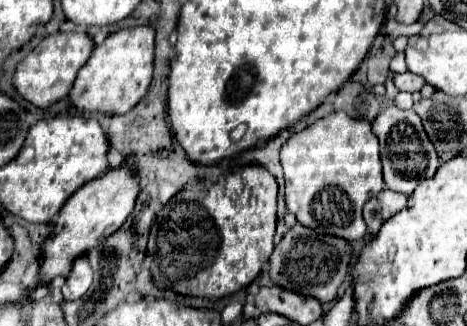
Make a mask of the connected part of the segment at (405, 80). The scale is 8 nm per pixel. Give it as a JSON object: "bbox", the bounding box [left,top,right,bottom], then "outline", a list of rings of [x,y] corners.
{"bbox":[394,72,424,92],"outline":[[[404,72],[404,74],[394,76],[394,84],[402,92],[420,92],[420,88],[424,86],[424,78],[416,76],[412,72]]]}

